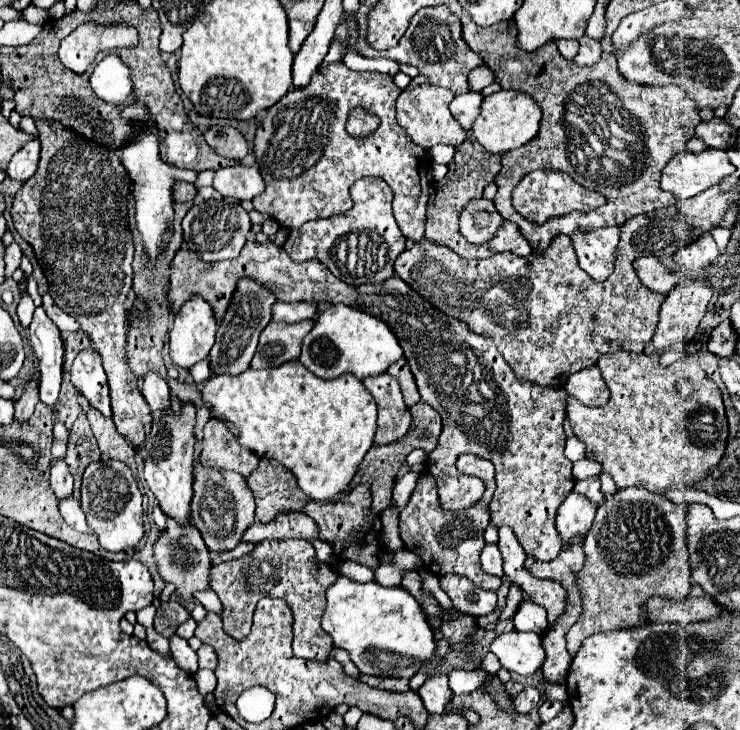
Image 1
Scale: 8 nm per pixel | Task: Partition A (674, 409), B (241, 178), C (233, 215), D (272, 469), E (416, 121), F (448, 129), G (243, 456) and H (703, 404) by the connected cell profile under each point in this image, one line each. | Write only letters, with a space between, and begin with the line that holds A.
A H
B
C
D
E F
G

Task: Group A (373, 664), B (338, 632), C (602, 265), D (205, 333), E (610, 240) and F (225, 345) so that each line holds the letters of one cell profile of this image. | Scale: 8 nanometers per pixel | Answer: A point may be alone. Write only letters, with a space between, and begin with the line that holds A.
A B
C E
D
F

